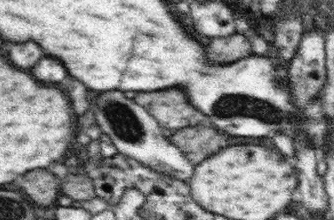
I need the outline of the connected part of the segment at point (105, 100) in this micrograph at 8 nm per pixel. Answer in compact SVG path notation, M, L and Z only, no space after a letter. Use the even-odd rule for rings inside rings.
M120 91L102 93L96 105L96 119L101 133L110 136L118 152L168 177L188 182L194 175L194 164L186 158L182 150L172 144L170 139L164 137L162 127L156 119L144 107L136 105L132 99L126 99L124 93Z

